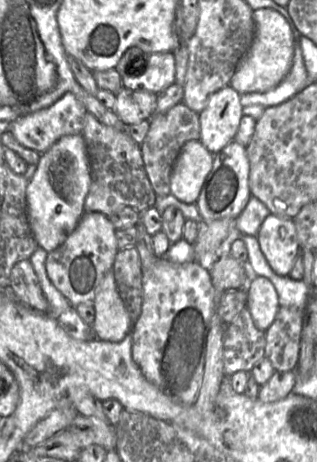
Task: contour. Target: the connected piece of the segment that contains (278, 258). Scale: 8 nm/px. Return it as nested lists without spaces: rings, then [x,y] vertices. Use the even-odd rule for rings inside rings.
[[[270,214],[261,225],[257,239],[272,270],[279,276],[289,276],[301,252],[293,218]]]

